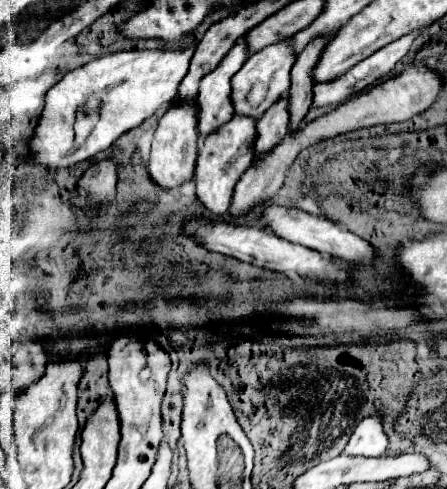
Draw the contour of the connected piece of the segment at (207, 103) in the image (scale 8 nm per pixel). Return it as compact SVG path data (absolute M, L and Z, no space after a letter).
M241 38L231 48L229 56L225 56L225 60L201 80L201 88L195 98L197 130L201 138L209 136L217 128L221 128L221 124L233 118L233 108L229 104L229 84L231 84L233 74L247 60L247 56L249 54L245 48L245 38Z

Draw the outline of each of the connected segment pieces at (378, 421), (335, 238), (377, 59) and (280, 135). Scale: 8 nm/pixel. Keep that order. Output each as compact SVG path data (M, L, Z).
M365 416L351 434L343 454L351 456L381 456L389 446L389 436L383 426L383 416Z
M269 206L265 210L265 224L271 232L275 232L277 236L293 242L293 244L301 244L307 246L311 250L317 250L321 254L331 254L335 258L343 258L347 262L361 262L361 264L371 264L377 258L377 248L373 248L373 244L369 244L367 240L359 238L357 234L345 230L343 226L331 222L331 220L323 220L317 216L311 216L307 212L301 210L289 210L289 208L279 208L279 206Z
M407 34L393 44L387 44L381 48L381 52L365 58L357 68L351 68L345 76L339 76L337 80L331 80L329 84L315 84L313 86L313 108L323 106L339 106L345 100L357 96L365 86L373 84L381 76L389 74L395 64L409 52L411 42L417 34Z
M287 98L273 104L259 120L257 120L257 136L253 140L255 158L265 156L271 152L281 140L289 134L289 112L287 112Z

